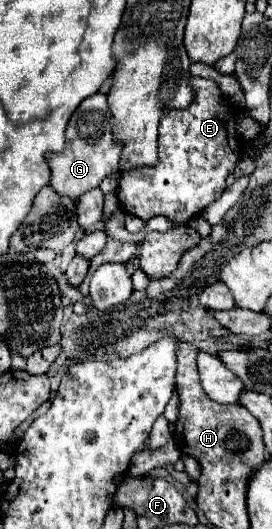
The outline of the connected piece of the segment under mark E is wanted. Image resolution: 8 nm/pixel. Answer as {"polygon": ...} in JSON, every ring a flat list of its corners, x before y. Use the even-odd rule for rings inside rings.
{"polygon":[[192,78,192,86,196,88,196,100,184,108,164,116,160,122,160,138,158,138,158,156,160,162,156,166,138,168,132,172,122,174,118,186,118,200,124,212,138,216,140,220,148,222,154,216,166,216,176,224,188,224,190,218,200,214,208,204,212,204,224,190,226,178,234,172,236,162,240,158,240,138,236,134,236,114,228,102,220,96,220,88,204,78]]}

